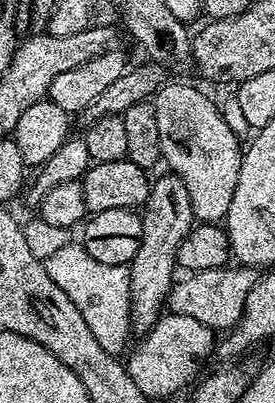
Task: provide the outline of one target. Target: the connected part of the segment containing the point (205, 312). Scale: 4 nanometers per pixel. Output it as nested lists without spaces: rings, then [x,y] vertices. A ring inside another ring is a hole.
[[[226,265],[219,269],[203,269],[184,276],[186,279],[174,282],[169,293],[167,307],[174,315],[195,317],[195,321],[207,325],[214,333],[225,333],[236,327],[247,305],[247,293],[257,284],[258,268],[240,265]]]

